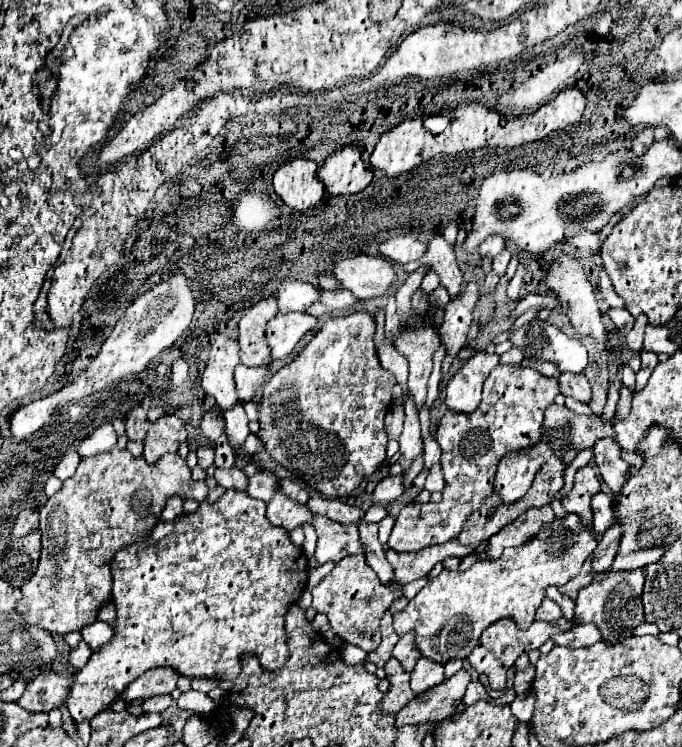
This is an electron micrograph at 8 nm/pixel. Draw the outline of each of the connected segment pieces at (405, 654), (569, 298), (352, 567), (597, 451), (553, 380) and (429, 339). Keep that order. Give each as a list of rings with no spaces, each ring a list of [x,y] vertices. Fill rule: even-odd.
[[[410,631],[408,635],[402,635],[402,637],[400,637],[400,641],[396,643],[392,655],[396,655],[396,659],[402,663],[404,671],[412,671],[412,669],[414,669],[416,661],[418,661],[422,655],[420,655],[420,651],[416,651],[416,643],[414,643],[414,639],[412,639],[412,631]]]
[[[564,255],[562,259],[558,259],[558,261],[554,261],[554,263],[550,265],[550,269],[548,269],[548,273],[546,273],[544,279],[546,279],[546,285],[556,293],[556,297],[570,307],[568,319],[570,319],[572,327],[574,327],[576,331],[580,331],[582,335],[590,335],[590,337],[596,339],[598,343],[606,345],[606,343],[610,341],[610,337],[608,337],[610,333],[608,333],[606,327],[604,327],[602,313],[600,313],[600,307],[598,307],[596,297],[594,297],[594,289],[592,289],[590,281],[586,279],[582,265],[580,265],[576,259]]]
[[[364,555],[344,557],[330,575],[312,589],[312,607],[328,617],[332,631],[342,641],[354,643],[364,651],[374,651],[380,645],[380,619],[394,599],[396,593],[380,583],[376,571],[368,569]]]
[[[598,439],[594,445],[594,459],[600,467],[602,479],[608,483],[614,495],[620,493],[628,473],[628,463],[620,459],[620,453],[622,449],[612,439]]]
[[[496,365],[484,383],[480,407],[472,415],[446,411],[434,433],[434,439],[442,449],[440,465],[446,477],[442,501],[420,503],[418,515],[414,515],[414,503],[404,505],[396,517],[388,547],[400,553],[410,553],[426,545],[456,539],[456,535],[460,535],[460,527],[464,527],[464,519],[468,519],[468,515],[472,515],[472,511],[476,511],[476,507],[492,495],[492,479],[500,459],[506,453],[536,447],[544,431],[544,411],[554,403],[558,393],[558,377],[544,377],[532,367]]]
[[[422,317],[418,321],[420,325],[416,329],[406,329],[396,339],[396,349],[400,349],[400,355],[408,359],[408,389],[416,411],[420,411],[426,401],[426,383],[432,371],[432,353],[440,345],[440,339],[434,329],[430,329]]]

